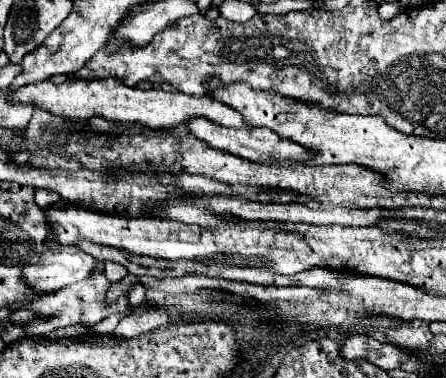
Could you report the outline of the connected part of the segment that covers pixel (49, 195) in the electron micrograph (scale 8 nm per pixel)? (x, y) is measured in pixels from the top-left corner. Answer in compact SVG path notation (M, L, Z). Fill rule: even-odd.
M36 188L36 204L40 206L40 208L46 208L46 206L50 206L50 204L56 204L58 200L62 200L56 192L52 192L52 190L46 190L46 188Z

